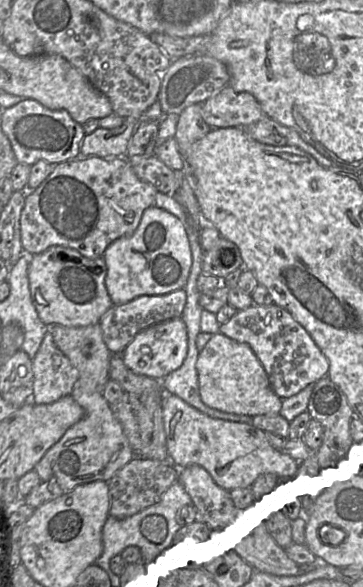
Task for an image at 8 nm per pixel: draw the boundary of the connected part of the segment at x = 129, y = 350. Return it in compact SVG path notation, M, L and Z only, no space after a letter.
M181 317L155 324L139 332L122 352L124 364L139 375L162 380L177 370L188 352L186 324Z

